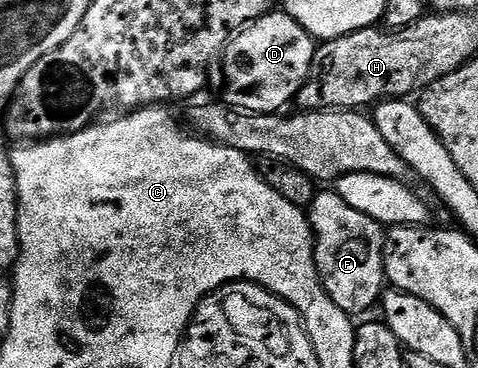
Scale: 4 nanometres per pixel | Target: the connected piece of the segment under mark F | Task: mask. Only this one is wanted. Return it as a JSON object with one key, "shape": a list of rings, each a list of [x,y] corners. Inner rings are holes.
{"shape":[[[318,190],[313,196],[313,202],[307,208],[307,218],[310,227],[313,229],[313,256],[317,262],[317,271],[321,274],[321,283],[325,286],[325,291],[331,297],[331,301],[335,301],[335,305],[339,305],[339,309],[343,309],[351,317],[358,317],[364,311],[369,311],[378,306],[379,300],[386,290],[387,280],[385,277],[385,231],[382,224],[376,223],[371,217],[367,217],[367,213],[359,213],[359,209],[351,209],[351,205],[347,205],[347,201],[343,201],[343,197],[337,195],[336,190],[329,191]]]}

